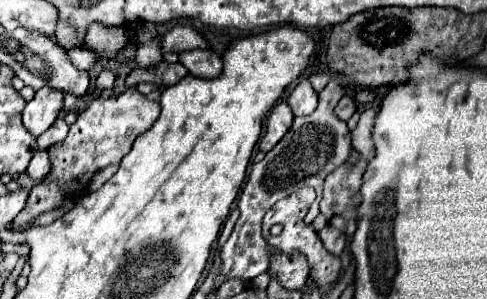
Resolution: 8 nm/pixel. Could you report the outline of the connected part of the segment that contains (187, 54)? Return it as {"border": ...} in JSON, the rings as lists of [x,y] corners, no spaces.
{"border":[[[184,51],[180,53],[180,63],[190,71],[190,75],[204,79],[214,79],[222,71],[222,59],[214,51]]]}

